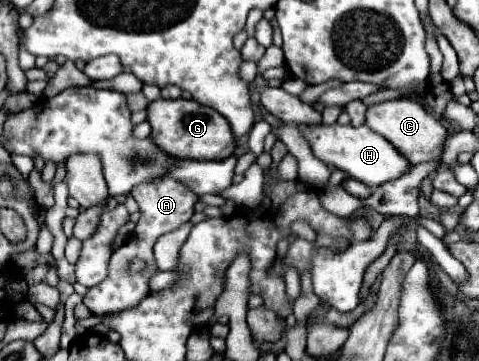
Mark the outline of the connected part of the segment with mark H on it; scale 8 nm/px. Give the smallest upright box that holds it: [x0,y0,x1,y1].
[300,125,412,187]

